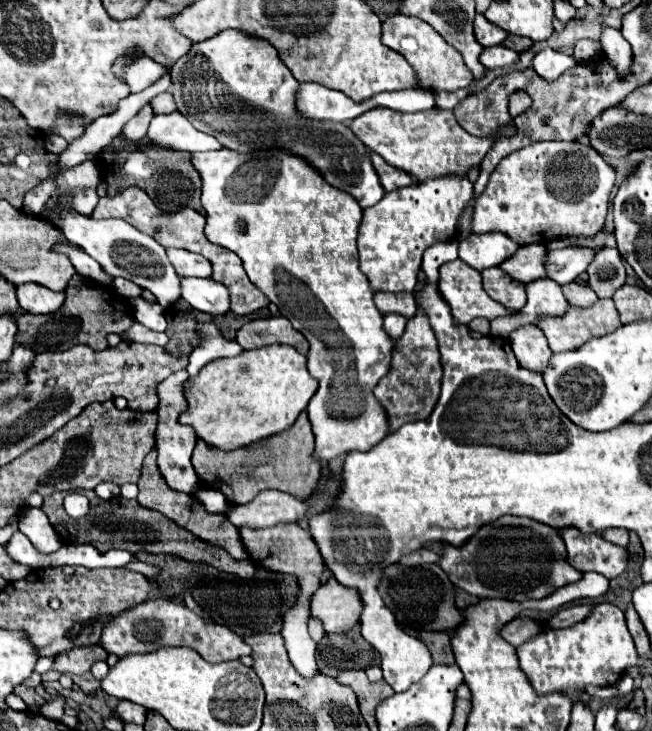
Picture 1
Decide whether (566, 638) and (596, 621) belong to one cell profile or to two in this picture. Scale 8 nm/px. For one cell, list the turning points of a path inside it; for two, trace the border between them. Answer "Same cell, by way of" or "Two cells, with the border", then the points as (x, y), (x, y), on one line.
Same cell, by way of (582, 628)

